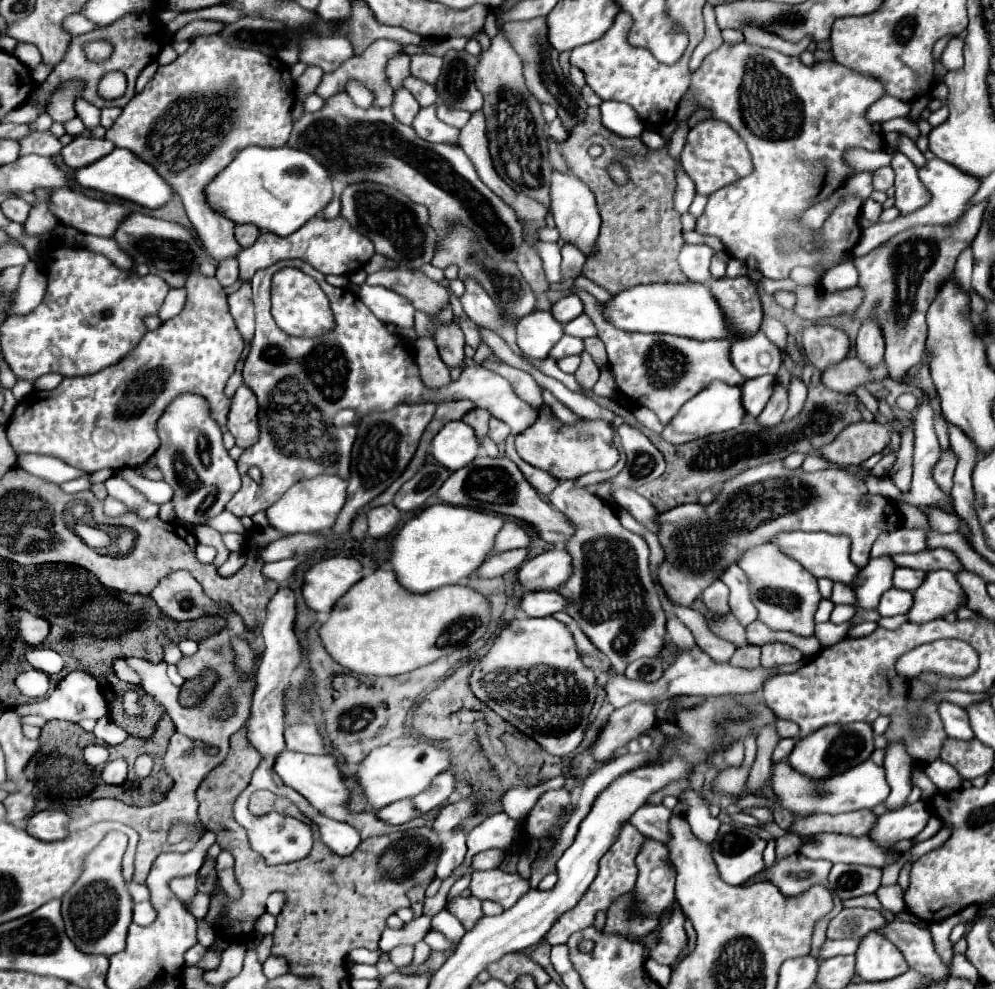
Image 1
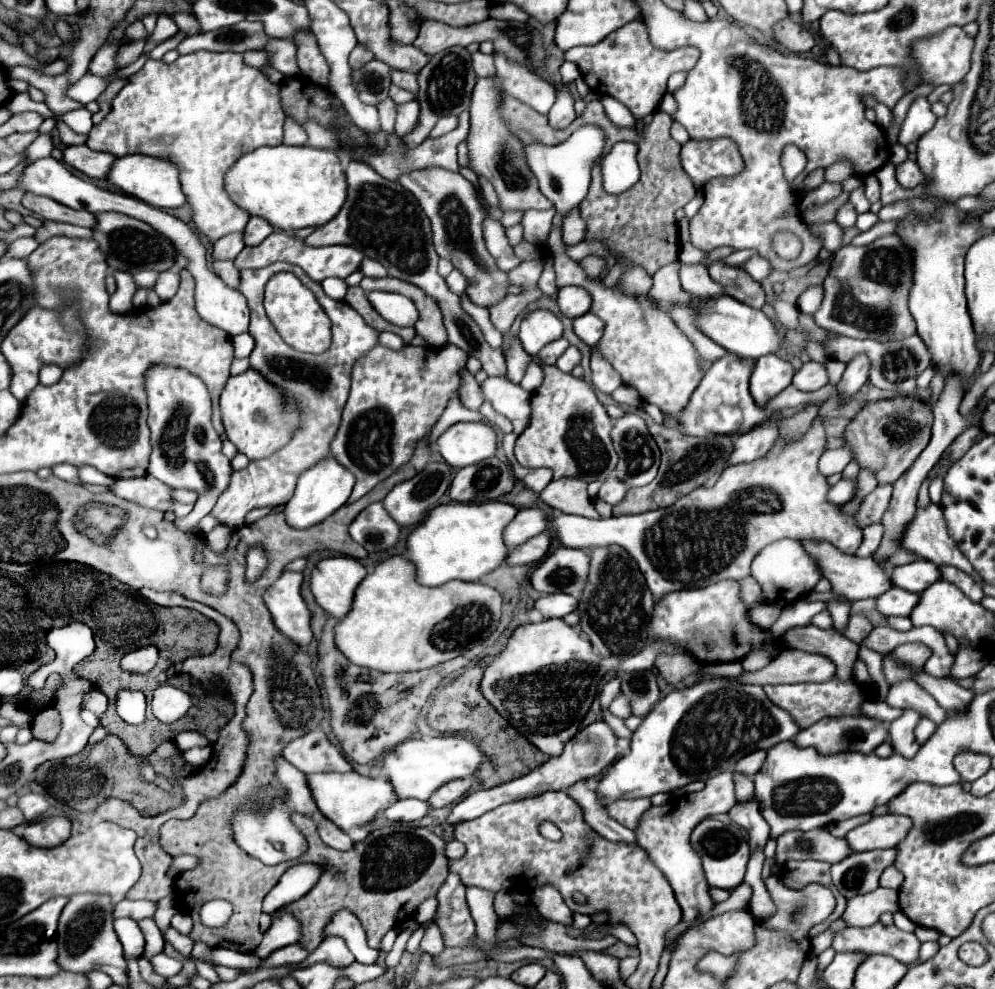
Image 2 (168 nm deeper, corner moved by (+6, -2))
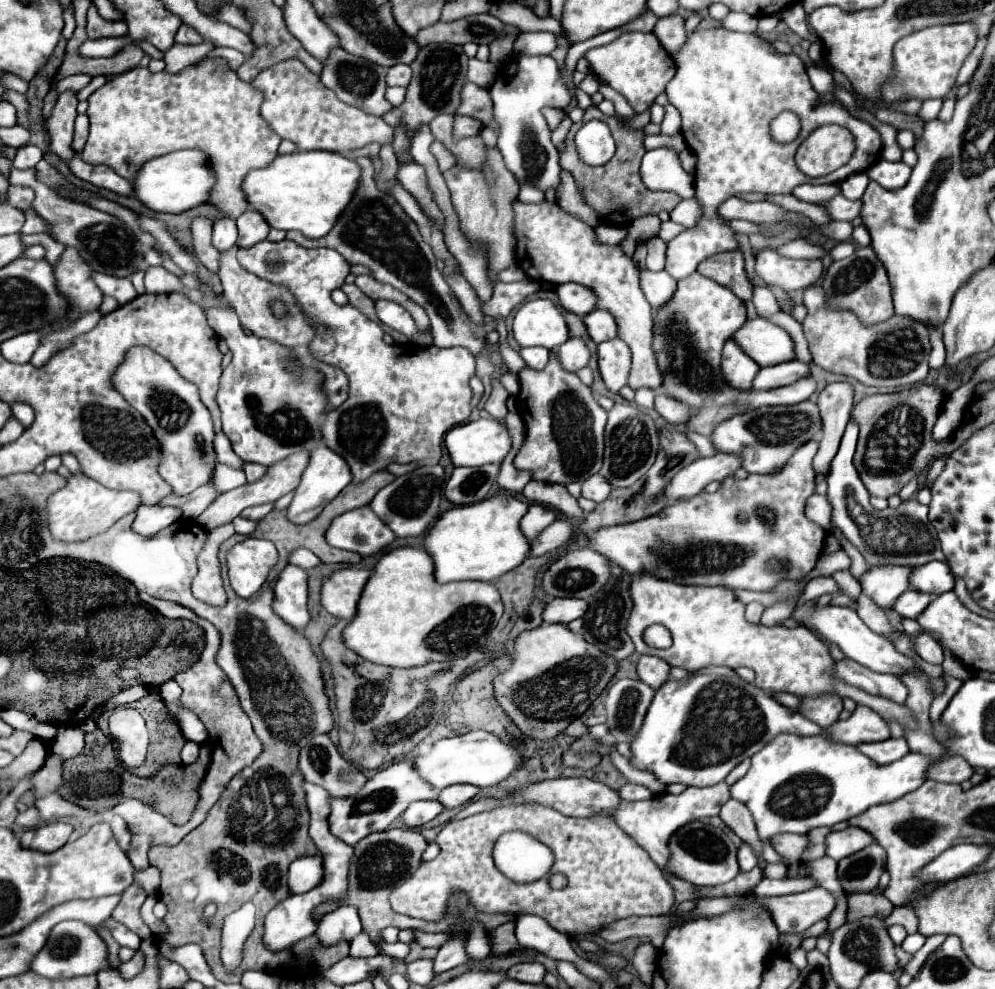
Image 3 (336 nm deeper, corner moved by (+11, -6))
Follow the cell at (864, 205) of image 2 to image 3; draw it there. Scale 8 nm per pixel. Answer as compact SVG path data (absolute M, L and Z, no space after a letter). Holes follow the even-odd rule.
M857 172L857 174L849 176L847 180L843 180L843 182L839 184L839 188L841 188L841 194L843 194L845 198L849 198L849 200L859 200L859 198L863 196L867 184L869 184L869 176L867 176L865 172Z

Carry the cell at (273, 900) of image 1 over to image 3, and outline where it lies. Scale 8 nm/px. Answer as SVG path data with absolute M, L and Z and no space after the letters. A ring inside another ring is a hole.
M303 856L289 866L289 888L293 894L309 892L321 880L323 880L323 868L319 856Z

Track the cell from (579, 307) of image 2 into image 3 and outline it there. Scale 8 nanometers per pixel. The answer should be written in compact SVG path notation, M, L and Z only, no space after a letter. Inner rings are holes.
M573 282L561 284L557 286L557 294L561 306L577 316L587 316L597 308L597 294L581 284L573 284Z

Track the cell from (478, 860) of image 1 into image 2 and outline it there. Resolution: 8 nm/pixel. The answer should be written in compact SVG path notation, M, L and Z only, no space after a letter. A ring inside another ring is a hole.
M458 840L448 842L448 846L446 846L446 856L448 856L450 860L460 860L460 858L464 858L464 854L466 854L466 846L464 846L462 842L458 842Z

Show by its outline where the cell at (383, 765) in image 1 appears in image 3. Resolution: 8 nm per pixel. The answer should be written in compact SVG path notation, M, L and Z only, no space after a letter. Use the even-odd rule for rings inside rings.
M471 730L467 734L435 742L427 756L417 756L413 762L419 768L419 774L439 790L451 784L473 784L485 788L495 786L515 774L523 764L523 754L491 732Z

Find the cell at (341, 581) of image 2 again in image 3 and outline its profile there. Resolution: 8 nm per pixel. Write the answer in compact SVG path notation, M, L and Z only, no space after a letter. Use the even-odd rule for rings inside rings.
M341 568L321 588L321 606L347 622L357 614L357 602L371 572L363 568Z

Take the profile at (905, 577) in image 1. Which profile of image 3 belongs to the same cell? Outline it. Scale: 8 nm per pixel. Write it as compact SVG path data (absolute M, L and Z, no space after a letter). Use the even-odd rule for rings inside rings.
M929 562L925 566L913 568L911 586L919 592L939 596L953 588L953 580L955 580L955 576L949 570L947 562Z

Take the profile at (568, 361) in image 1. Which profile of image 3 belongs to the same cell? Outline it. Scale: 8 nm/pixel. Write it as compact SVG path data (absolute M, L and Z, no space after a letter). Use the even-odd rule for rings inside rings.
M569 338L565 344L557 348L557 352L559 352L559 360L563 368L569 372L577 372L583 366L587 366L589 356L591 356L583 338Z

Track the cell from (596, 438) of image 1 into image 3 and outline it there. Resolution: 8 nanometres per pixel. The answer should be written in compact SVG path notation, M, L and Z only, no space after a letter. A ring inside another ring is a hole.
M551 350L549 364L543 370L523 368L517 376L519 376L519 384L521 384L521 390L515 396L517 414L521 414L521 418L525 420L527 440L515 458L515 466L531 472L533 480L557 482L557 484L583 482L591 474L597 474L603 464L603 432L605 432L605 424L607 424L607 412L593 398L591 388L585 386L575 372L565 372L561 368L557 350Z

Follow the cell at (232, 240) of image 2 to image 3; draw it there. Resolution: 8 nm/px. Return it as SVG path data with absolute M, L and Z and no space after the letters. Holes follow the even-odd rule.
M219 218L213 222L213 246L219 252L229 250L237 242L237 226L231 218Z

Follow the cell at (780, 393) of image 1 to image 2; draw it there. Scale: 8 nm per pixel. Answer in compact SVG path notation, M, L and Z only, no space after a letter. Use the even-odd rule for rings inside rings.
M766 420L766 424L758 424L758 428L752 428L750 432L740 434L734 440L734 452L728 458L728 464L740 464L740 462L752 462L760 456L764 456L774 440L778 438L778 428L776 424L770 424L770 420Z

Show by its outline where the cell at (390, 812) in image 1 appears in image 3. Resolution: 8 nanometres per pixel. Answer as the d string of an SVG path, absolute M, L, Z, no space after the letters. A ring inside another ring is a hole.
M419 800L419 802L411 804L411 806L403 812L401 820L403 820L405 826L415 828L415 826L423 826L423 824L431 822L441 810L443 810L443 806L441 806L437 800Z

